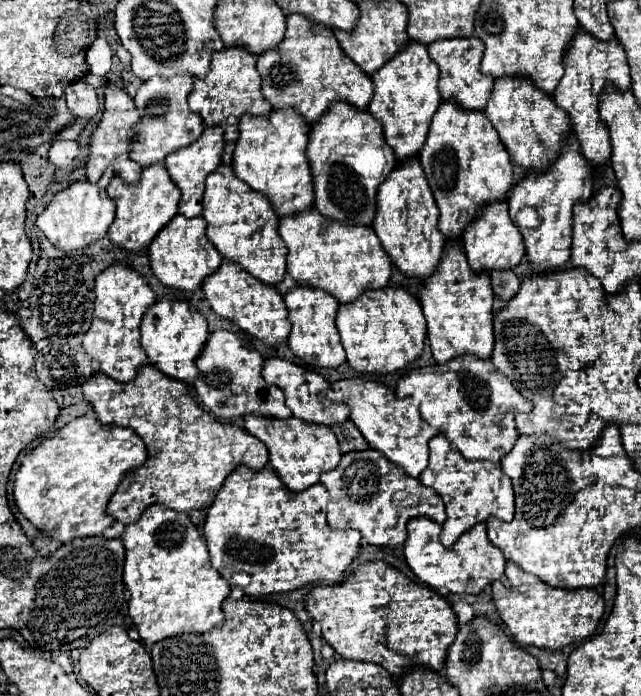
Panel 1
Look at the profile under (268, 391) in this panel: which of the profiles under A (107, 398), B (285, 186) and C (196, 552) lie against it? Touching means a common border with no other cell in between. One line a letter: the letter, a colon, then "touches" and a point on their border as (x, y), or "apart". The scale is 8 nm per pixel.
A: touches (207, 410)
B: apart
C: apart

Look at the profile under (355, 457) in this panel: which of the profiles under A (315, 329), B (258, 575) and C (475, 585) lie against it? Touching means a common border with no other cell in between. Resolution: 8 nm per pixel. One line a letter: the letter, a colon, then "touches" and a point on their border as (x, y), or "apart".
A: apart
B: touches (326, 518)
C: touches (417, 517)

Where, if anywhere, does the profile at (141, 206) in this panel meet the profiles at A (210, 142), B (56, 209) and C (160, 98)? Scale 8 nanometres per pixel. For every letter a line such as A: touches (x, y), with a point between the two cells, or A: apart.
A: touches (174, 185)
B: touches (113, 202)
C: touches (152, 163)

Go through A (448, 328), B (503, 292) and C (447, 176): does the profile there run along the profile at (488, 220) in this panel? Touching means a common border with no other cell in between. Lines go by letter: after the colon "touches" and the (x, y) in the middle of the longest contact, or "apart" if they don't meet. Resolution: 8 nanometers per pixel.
A: touches (468, 262)
B: touches (500, 270)
C: touches (479, 215)

